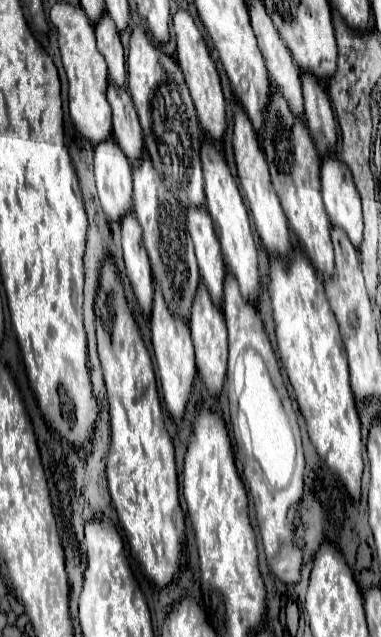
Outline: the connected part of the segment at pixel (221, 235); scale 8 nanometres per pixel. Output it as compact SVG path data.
M203 142L201 144L201 164L203 164L203 176L205 176L205 194L207 194L207 210L213 218L217 238L221 242L221 252L223 260L229 268L231 274L235 274L243 298L255 302L257 290L259 290L259 268L257 268L257 248L253 242L251 234L251 222L249 222L249 212L243 204L239 186L235 178L231 176L231 170L223 158L221 152L213 146L213 142Z

